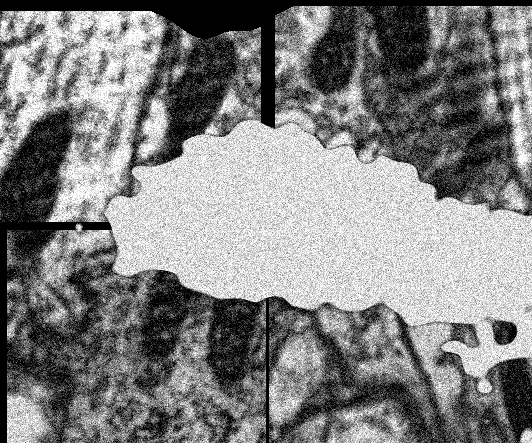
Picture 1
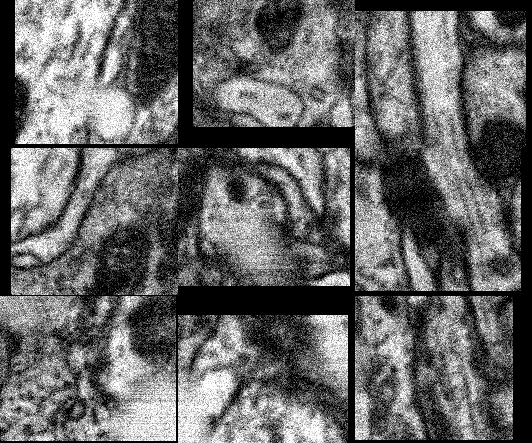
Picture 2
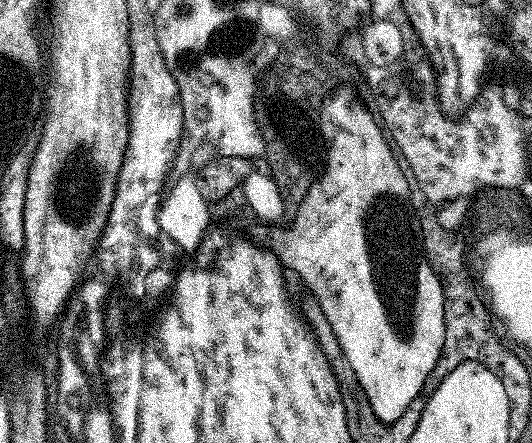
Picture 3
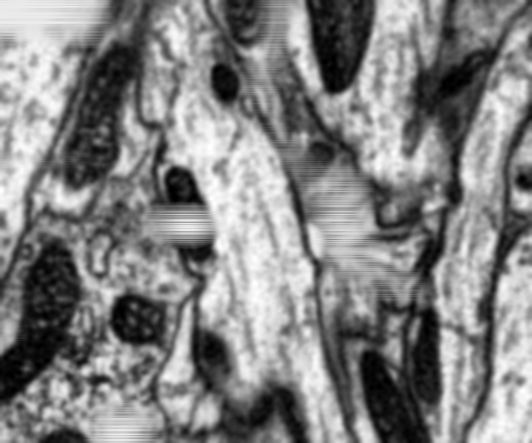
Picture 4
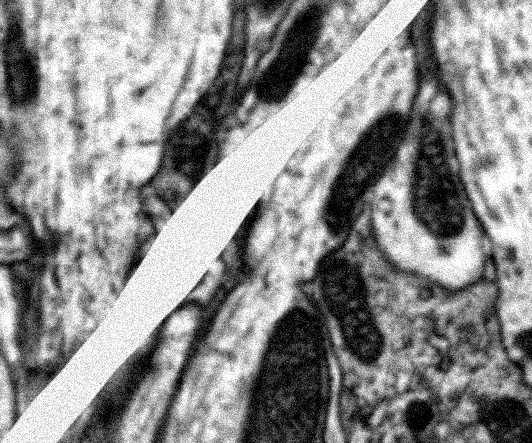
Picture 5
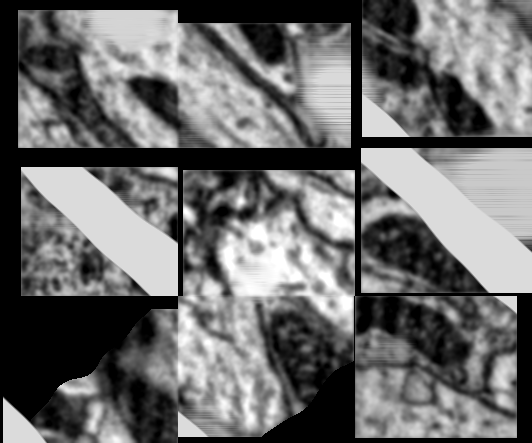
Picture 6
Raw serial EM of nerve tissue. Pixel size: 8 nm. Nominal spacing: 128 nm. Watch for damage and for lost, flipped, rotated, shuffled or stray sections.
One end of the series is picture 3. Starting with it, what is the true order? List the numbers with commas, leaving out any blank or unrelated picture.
3, 2, 1, 4, 6, 5

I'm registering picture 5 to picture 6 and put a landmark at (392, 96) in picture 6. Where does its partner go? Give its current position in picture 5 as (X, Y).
(371, 292)

